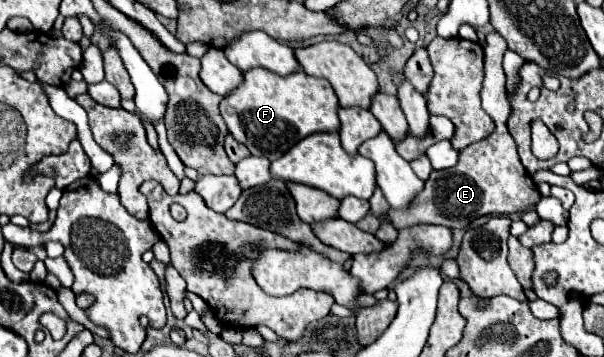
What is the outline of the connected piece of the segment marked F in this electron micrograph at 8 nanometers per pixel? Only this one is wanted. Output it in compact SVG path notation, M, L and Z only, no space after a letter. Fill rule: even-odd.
M252 68L242 74L244 80L220 102L220 112L230 134L244 144L250 154L266 156L272 162L308 134L338 130L336 94L324 78L308 76L302 70L280 76L266 68Z

